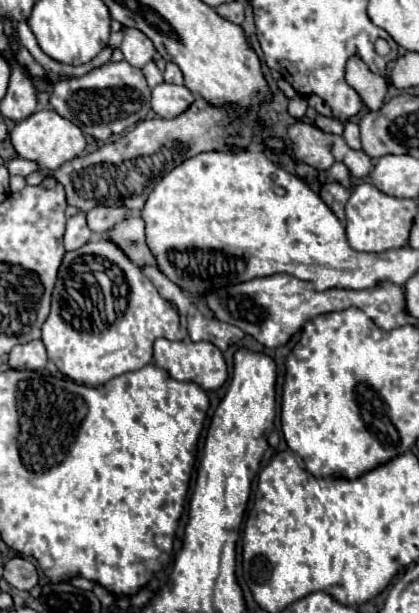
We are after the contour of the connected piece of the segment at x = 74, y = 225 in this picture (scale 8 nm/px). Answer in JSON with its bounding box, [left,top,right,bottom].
[65,212,93,250]

